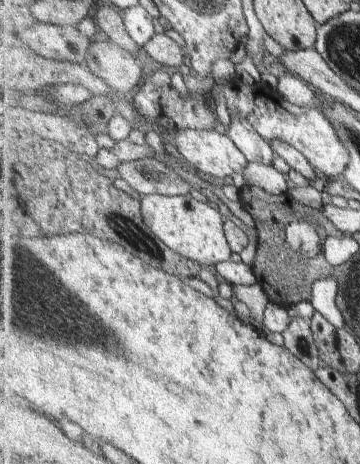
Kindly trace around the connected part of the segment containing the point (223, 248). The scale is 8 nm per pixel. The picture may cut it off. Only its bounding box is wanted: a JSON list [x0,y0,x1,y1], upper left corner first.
[141,194,233,267]

